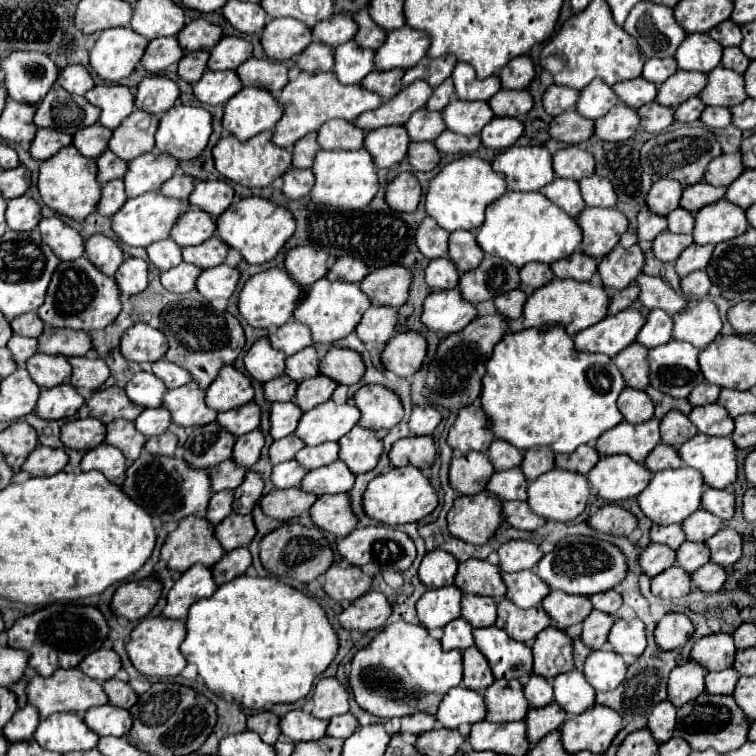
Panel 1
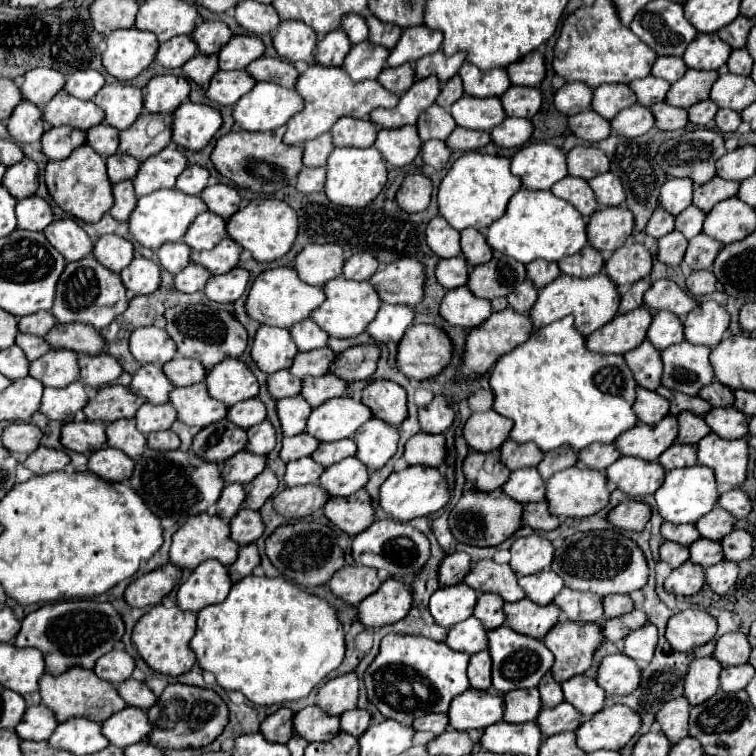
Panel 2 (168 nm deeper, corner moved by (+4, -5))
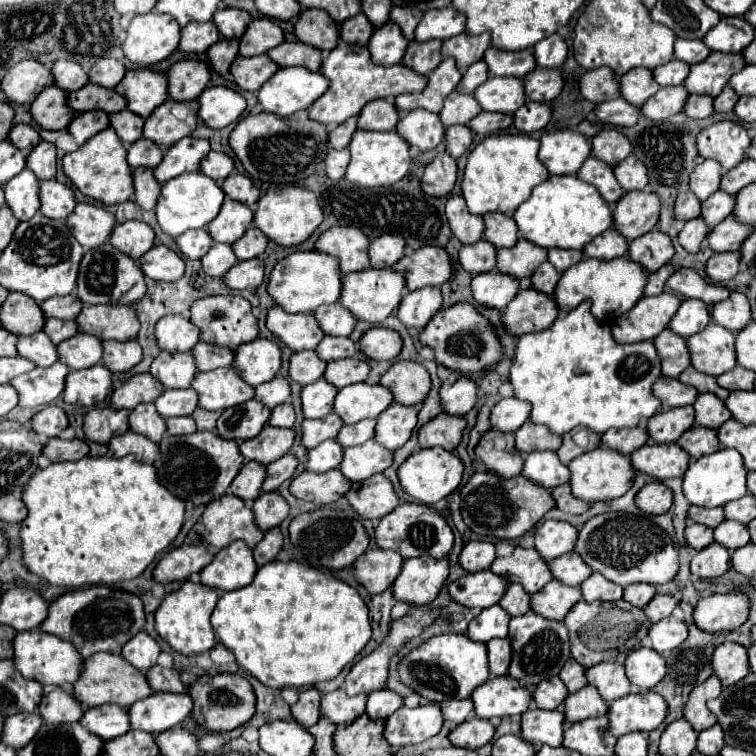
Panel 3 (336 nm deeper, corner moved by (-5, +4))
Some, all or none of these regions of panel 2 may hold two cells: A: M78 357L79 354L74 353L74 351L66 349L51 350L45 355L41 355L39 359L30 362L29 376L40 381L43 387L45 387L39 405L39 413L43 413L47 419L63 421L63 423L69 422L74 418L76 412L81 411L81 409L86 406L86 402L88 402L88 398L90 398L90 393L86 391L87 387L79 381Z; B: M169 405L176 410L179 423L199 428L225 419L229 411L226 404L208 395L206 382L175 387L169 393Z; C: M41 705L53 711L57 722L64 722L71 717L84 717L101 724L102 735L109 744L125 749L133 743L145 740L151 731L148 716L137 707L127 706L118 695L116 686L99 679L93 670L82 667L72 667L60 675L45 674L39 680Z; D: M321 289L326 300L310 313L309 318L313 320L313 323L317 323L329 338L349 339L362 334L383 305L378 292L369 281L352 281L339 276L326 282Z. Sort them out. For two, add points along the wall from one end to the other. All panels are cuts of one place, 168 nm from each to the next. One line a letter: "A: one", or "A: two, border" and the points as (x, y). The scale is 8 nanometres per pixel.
A: two, border (78, 380), (73, 380), (62, 387), (45, 388)
B: one
C: two, border (127, 706), (112, 713), (100, 723)
D: one

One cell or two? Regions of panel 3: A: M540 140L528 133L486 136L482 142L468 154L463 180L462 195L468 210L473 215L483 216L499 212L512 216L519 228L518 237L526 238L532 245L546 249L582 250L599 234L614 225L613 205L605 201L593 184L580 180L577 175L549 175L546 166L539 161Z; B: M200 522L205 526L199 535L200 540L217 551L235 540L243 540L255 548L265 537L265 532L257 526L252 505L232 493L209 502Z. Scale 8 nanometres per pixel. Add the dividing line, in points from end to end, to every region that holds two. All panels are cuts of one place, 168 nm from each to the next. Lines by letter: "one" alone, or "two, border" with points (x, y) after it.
A: two, border (550, 175), (530, 191), (529, 197), (513, 211), (513, 216)
B: one

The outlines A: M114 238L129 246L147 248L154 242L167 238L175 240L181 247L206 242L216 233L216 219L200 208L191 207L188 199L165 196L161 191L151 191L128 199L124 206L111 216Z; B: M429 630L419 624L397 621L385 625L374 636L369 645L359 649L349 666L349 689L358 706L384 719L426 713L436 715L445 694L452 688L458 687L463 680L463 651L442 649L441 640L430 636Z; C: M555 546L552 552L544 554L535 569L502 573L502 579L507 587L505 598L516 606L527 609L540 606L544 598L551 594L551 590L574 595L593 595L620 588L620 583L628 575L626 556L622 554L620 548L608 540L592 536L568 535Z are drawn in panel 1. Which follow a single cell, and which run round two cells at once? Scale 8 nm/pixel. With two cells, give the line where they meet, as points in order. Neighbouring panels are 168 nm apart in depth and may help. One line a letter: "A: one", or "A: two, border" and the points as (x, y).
A: two, border (190, 206), (172, 227), (169, 233), (170, 236)
B: one
C: two, border (535, 569), (543, 579), (551, 589)

